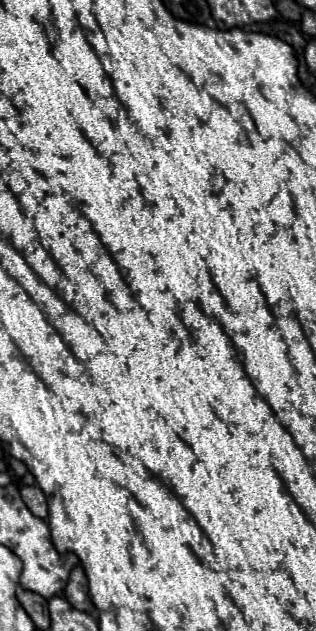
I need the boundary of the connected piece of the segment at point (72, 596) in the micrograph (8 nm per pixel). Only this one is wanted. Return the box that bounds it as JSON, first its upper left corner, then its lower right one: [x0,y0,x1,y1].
[64,567,96,613]

